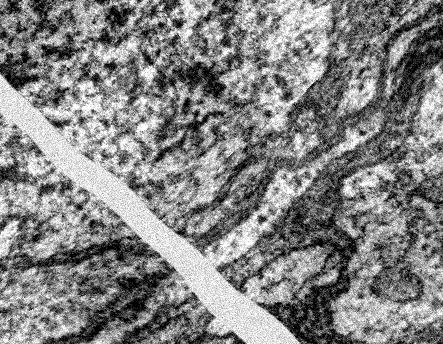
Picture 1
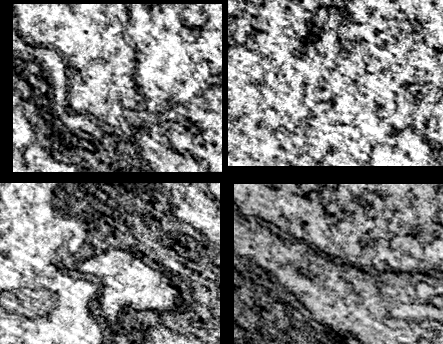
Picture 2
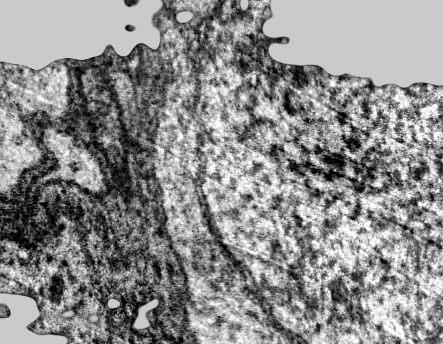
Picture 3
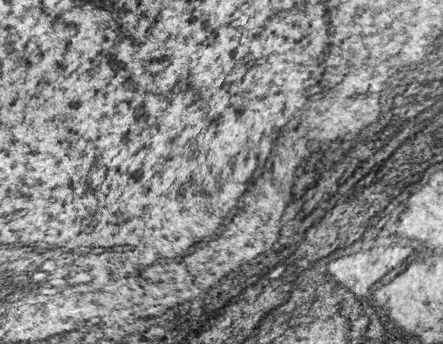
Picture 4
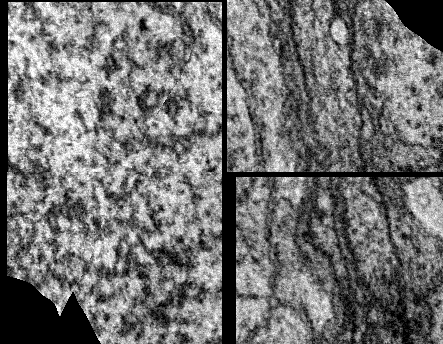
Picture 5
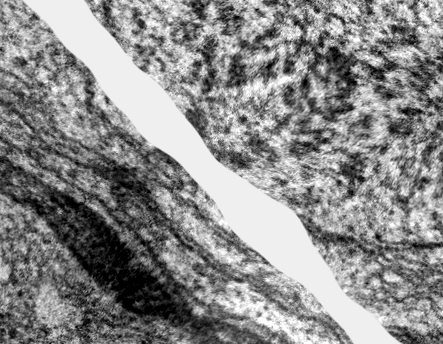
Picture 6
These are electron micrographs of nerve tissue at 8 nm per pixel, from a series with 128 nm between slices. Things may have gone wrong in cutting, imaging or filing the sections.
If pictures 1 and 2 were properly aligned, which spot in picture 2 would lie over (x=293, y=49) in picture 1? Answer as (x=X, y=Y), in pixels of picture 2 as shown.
(x=177, y=75)

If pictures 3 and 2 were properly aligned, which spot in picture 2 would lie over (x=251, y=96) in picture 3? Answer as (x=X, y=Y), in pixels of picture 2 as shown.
(x=207, y=98)

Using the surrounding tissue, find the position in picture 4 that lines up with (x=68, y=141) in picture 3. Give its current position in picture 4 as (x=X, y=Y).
(x=353, y=263)

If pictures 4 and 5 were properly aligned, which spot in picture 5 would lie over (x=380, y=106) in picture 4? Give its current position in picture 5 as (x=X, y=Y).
(x=329, y=333)

